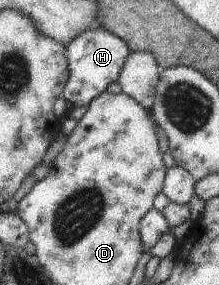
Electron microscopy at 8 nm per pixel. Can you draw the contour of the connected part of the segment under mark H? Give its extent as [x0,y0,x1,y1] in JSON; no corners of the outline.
[63,27,130,110]

